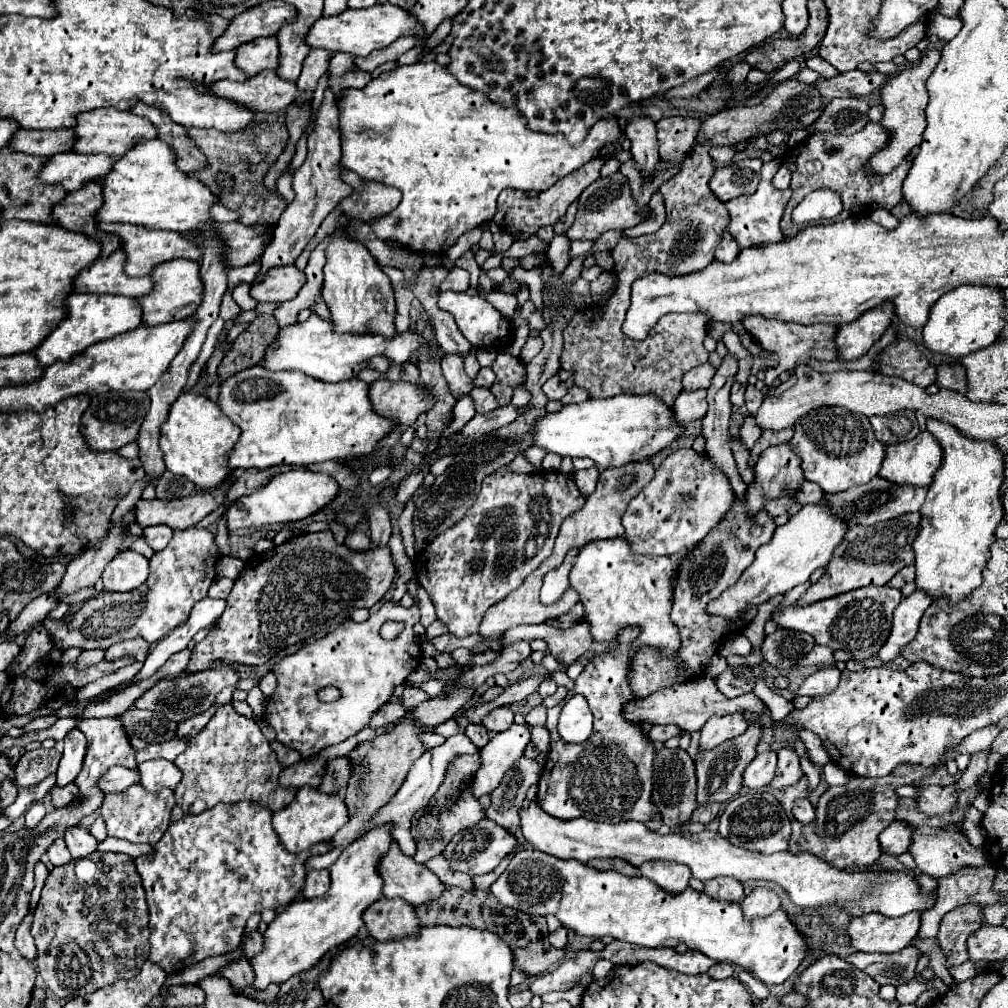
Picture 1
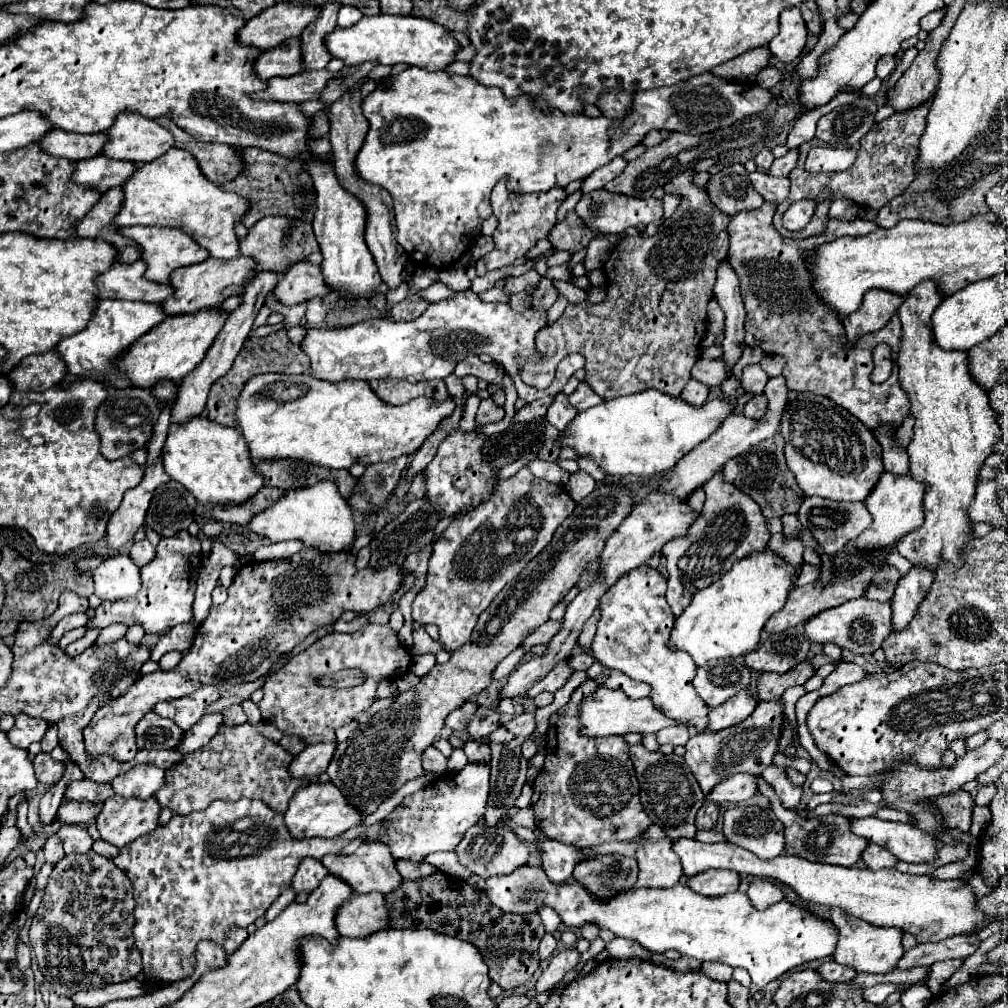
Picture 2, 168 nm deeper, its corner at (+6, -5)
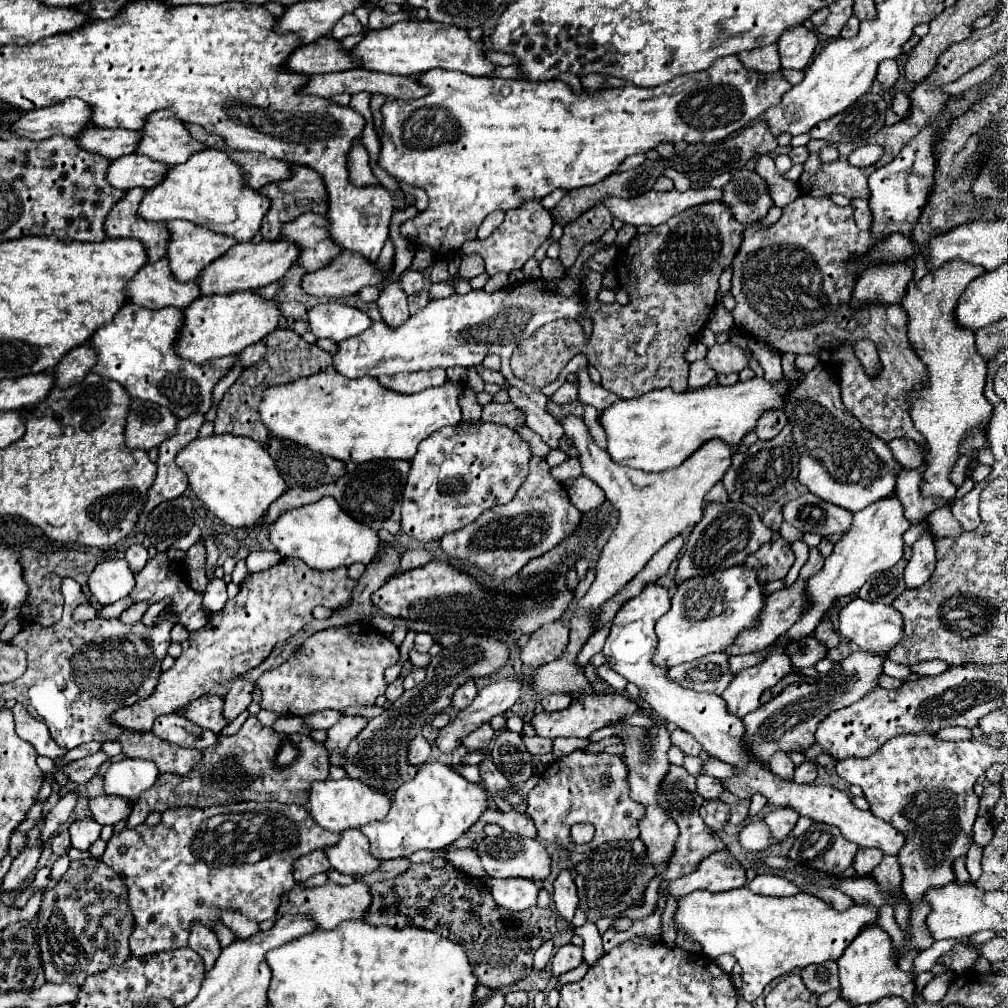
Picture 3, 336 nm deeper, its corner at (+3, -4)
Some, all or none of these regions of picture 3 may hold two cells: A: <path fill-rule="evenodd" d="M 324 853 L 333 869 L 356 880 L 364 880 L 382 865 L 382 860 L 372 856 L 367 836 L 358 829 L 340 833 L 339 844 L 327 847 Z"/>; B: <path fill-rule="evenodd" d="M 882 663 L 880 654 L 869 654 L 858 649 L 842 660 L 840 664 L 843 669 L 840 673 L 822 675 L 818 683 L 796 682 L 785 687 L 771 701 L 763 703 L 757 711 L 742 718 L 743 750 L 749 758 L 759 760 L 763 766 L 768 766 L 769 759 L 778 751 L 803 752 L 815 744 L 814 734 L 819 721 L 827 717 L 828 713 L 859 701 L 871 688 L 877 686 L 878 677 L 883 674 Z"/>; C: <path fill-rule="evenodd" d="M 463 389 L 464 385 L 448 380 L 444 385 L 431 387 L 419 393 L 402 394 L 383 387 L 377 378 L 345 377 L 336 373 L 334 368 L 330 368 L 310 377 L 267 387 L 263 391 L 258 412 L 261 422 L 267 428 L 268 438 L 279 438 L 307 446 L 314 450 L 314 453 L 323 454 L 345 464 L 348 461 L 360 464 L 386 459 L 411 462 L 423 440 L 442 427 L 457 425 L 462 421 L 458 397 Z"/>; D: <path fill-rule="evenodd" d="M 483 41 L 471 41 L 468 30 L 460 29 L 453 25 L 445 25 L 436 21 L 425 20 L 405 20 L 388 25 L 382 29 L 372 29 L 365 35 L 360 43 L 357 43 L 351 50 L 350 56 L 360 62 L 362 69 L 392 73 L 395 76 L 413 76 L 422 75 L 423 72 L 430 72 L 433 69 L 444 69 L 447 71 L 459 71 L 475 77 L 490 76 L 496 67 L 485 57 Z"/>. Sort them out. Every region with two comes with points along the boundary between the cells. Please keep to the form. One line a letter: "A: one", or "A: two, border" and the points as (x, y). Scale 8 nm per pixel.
A: one
B: one
C: one
D: one

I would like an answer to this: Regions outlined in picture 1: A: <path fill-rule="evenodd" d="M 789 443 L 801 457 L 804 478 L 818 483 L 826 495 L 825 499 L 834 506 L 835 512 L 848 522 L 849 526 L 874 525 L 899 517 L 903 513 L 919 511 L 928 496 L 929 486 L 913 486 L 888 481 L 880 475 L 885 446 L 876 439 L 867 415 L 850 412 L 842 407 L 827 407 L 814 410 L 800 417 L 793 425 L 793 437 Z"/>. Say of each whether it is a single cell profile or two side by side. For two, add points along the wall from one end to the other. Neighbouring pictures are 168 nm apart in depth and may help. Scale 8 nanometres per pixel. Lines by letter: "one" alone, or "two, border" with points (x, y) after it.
A: two, border (877, 475), (870, 478), (864, 484), (855, 485), (826, 495)

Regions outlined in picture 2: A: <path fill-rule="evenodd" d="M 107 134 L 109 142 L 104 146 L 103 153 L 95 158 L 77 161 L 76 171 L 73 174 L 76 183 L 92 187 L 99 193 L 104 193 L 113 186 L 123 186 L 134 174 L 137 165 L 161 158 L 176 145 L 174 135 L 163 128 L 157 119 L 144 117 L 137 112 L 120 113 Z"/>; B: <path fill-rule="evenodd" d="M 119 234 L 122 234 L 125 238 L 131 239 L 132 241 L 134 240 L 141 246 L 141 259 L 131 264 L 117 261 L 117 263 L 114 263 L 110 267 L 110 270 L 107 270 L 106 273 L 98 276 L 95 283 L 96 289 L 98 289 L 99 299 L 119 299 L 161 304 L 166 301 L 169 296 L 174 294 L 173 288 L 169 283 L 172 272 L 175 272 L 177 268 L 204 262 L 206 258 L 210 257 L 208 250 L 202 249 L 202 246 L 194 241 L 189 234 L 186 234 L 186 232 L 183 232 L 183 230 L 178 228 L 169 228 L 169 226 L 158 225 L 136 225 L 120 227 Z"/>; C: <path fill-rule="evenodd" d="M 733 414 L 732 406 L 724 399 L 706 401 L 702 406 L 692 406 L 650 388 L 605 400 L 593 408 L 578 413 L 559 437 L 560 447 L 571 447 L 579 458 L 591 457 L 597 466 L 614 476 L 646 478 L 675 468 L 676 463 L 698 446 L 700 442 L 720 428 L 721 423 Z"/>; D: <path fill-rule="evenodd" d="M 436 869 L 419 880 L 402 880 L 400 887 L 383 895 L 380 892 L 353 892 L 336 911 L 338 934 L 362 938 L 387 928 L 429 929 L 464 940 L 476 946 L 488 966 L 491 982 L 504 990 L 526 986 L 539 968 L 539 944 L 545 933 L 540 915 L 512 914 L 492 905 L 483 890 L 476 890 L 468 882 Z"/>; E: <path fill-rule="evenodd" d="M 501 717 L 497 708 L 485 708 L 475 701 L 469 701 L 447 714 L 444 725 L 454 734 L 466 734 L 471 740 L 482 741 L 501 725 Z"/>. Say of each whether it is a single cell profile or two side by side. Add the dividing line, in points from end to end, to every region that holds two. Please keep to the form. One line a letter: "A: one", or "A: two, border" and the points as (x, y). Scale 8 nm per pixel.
A: two, border (103, 153), (114, 159), (128, 159), (136, 165)
B: two, border (141, 259), (146, 263), (144, 275), (148, 279), (168, 283)
C: one
D: two, border (384, 895), (383, 902), (387, 908), (387, 925), (389, 927)
E: two, border (479, 705), (472, 712), (464, 727), (466, 733)

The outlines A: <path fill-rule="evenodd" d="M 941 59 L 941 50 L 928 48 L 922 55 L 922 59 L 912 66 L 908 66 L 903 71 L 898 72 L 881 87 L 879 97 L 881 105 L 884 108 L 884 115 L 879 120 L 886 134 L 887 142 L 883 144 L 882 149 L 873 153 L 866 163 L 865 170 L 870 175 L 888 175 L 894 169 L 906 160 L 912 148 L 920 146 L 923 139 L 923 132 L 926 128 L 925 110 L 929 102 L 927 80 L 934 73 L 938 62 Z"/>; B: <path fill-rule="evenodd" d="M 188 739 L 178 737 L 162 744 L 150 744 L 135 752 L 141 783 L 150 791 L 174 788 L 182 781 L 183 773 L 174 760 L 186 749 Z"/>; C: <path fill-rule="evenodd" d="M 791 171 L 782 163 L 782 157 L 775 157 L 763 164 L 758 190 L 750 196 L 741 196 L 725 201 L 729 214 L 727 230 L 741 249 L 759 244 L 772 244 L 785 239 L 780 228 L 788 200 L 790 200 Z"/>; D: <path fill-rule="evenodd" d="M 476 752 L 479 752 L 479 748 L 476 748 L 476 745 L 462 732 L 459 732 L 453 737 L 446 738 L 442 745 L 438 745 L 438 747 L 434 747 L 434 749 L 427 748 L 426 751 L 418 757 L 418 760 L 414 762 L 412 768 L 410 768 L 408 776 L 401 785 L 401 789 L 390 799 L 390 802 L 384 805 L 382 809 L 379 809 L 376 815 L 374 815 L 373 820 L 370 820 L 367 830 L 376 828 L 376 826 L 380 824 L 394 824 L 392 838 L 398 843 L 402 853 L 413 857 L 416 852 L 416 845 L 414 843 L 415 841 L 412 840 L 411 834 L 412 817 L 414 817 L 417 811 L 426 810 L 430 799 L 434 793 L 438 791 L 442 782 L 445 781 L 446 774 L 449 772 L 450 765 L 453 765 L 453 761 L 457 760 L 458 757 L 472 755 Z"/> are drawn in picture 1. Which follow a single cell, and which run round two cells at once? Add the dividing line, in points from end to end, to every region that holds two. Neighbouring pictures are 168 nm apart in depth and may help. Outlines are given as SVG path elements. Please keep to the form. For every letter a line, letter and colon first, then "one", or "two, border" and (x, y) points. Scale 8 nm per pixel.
A: one
B: two, border (172, 762), (166, 758), (156, 757), (146, 759), (137, 765)
C: two, border (782, 163), (770, 182), (778, 189), (788, 188)
D: one

